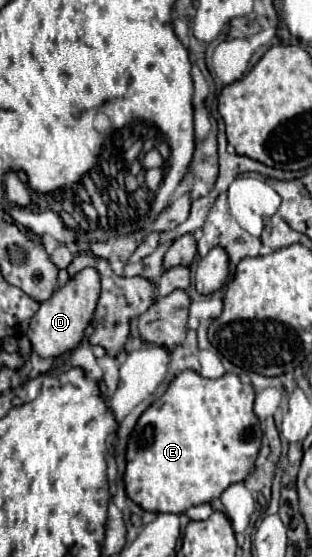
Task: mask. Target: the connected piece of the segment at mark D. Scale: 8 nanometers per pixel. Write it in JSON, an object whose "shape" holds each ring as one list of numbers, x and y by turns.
{"shape":[[85,268,75,278,71,278,67,286,55,290,55,294,49,300,41,302,41,308,31,318,29,332,27,332,33,354,37,354,39,358,59,358,65,352,75,350,83,342,87,326,91,326,95,318,99,292,101,286,99,286,97,270]]}

